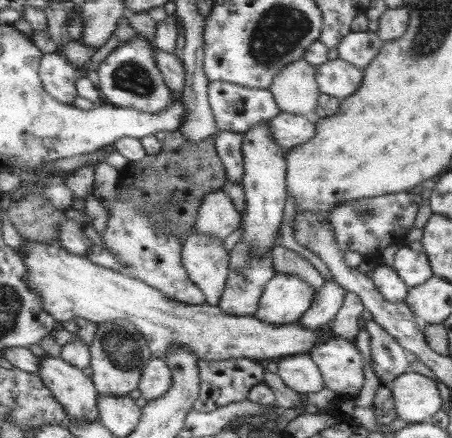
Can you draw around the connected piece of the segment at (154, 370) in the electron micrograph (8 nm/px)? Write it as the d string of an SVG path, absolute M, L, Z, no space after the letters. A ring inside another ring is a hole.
M154 358L146 367L140 391L149 401L167 394L173 385L173 375L167 361Z

